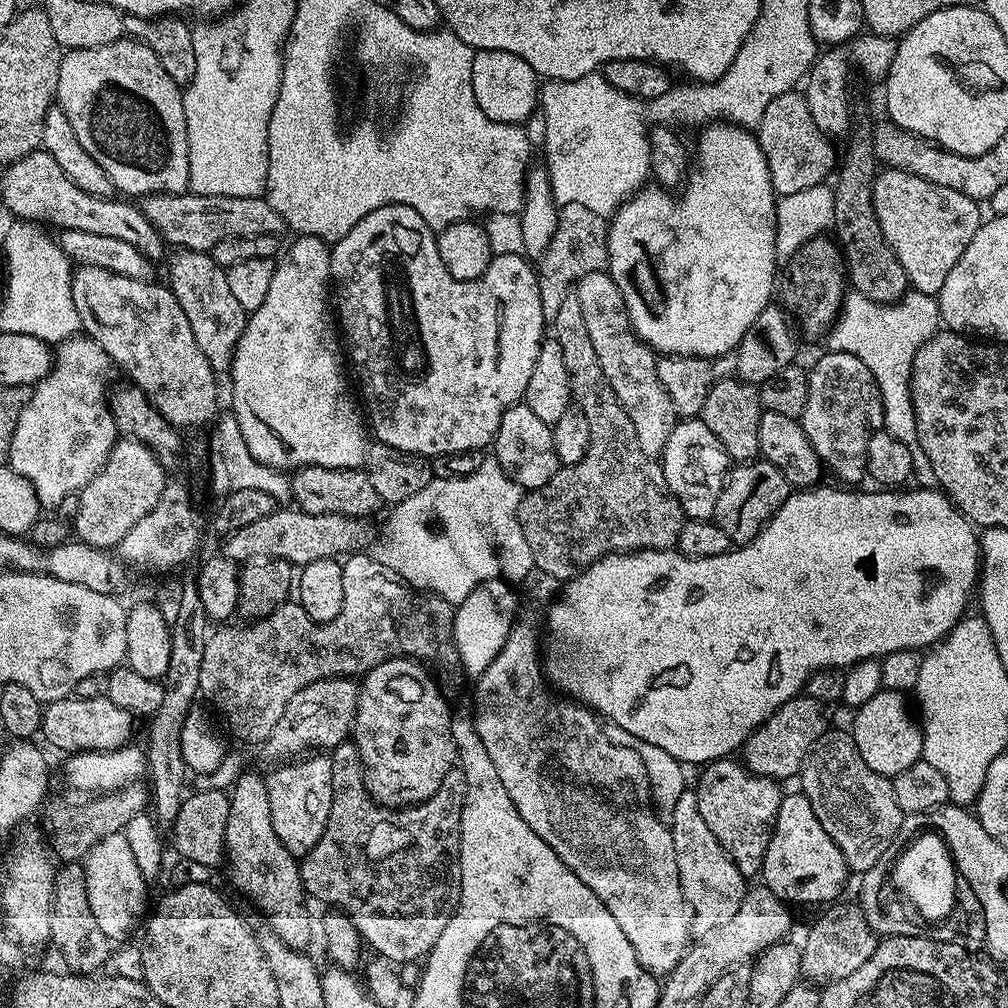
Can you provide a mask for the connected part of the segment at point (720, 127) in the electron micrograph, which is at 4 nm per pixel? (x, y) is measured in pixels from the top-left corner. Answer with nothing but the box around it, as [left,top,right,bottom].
[606,122,778,358]

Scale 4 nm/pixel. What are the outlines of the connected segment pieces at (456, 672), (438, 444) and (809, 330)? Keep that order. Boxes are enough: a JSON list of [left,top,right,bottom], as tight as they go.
[[198,554,466,746],[330,204,546,457],[782,239,846,337]]

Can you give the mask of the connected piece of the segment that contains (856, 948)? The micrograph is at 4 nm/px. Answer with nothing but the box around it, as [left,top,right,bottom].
[800,903,878,986]

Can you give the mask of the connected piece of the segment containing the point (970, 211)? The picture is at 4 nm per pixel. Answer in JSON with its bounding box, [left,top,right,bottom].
[872,167,982,296]

